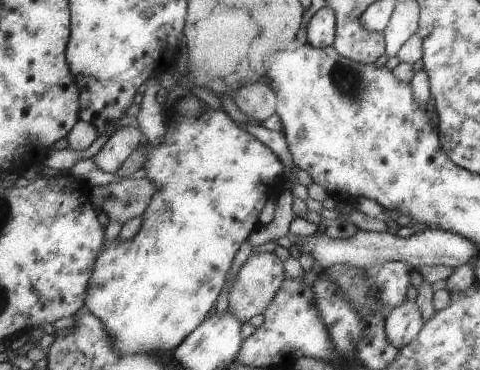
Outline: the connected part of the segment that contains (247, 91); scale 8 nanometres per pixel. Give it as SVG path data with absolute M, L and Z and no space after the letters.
M262 81L252 85L244 85L234 95L234 101L242 113L245 116L250 115L260 124L272 113L278 113L277 99L276 92Z

